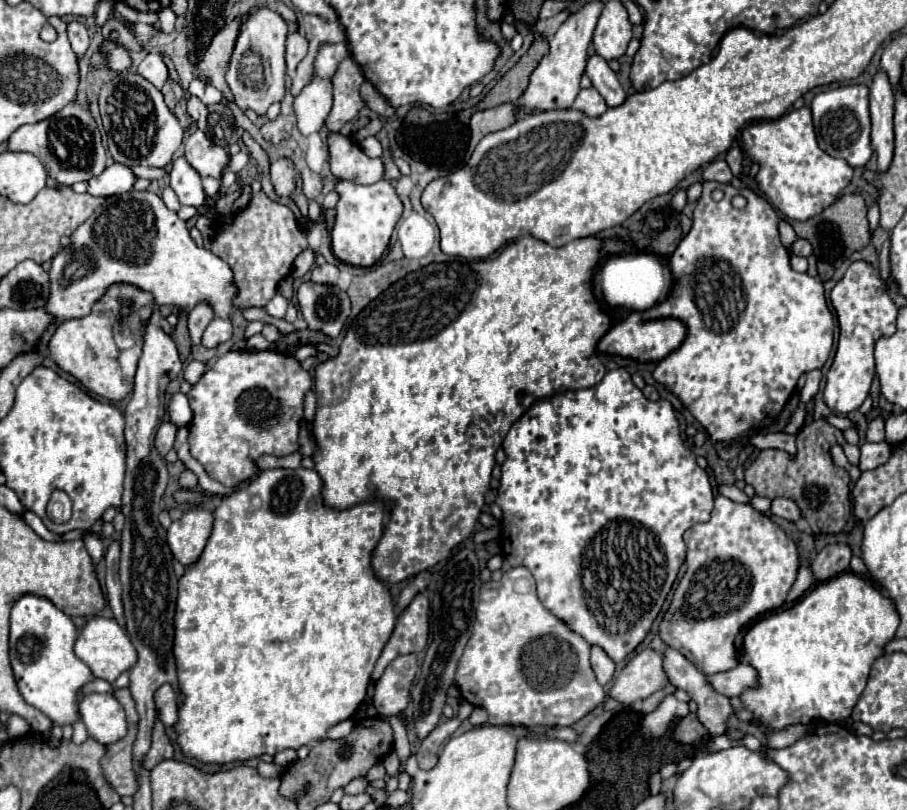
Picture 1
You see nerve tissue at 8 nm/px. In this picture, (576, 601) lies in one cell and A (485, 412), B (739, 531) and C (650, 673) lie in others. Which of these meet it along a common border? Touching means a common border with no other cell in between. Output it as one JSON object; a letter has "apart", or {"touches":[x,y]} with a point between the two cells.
{"A":{"touches":[543,399]},"B":{"touches":[694,525]},"C":{"touches":[628,658]}}

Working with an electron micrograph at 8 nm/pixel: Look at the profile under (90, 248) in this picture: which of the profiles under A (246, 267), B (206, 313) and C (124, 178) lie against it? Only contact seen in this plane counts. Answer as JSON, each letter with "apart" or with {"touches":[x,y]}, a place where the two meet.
{"A":{"touches":[232,273]},"B":{"touches":[207,304]},"C":{"touches":[119,193]}}

